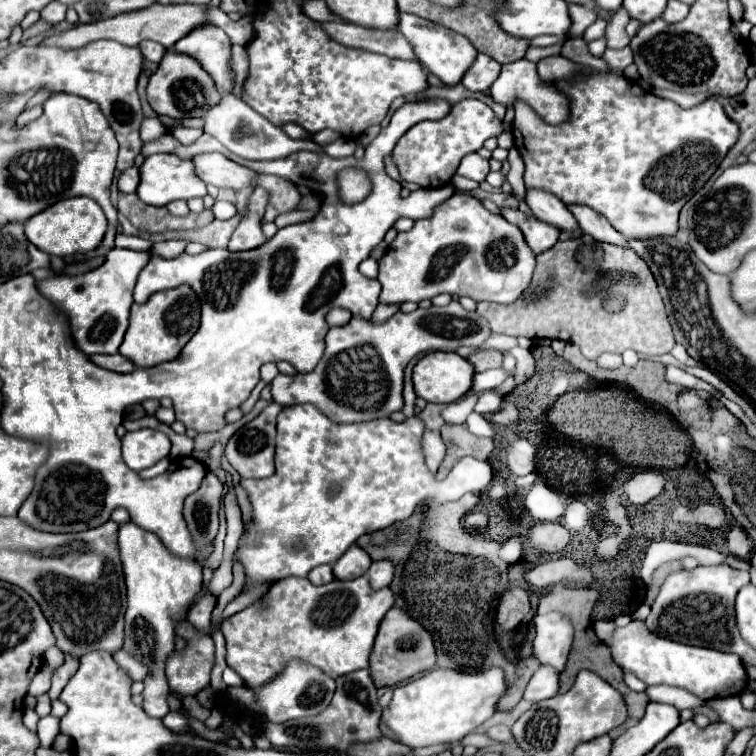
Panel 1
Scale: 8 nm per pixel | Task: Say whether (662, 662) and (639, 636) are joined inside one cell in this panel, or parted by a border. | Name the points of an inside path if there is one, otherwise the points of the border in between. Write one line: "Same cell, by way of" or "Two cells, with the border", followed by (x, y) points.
Same cell, by way of (650, 649)

